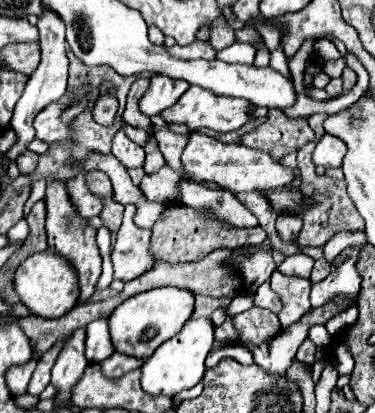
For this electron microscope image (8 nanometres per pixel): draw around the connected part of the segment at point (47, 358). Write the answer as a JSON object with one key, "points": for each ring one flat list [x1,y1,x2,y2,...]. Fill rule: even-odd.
{"points":[[56,342,48,352,42,354,42,358,40,358,36,370,34,370,34,376,32,376,30,384,28,384,28,394,32,394,32,396,40,396,40,392,50,384,52,364,56,362,56,356,60,354,58,350,62,348,62,344,64,344,64,342]]}

